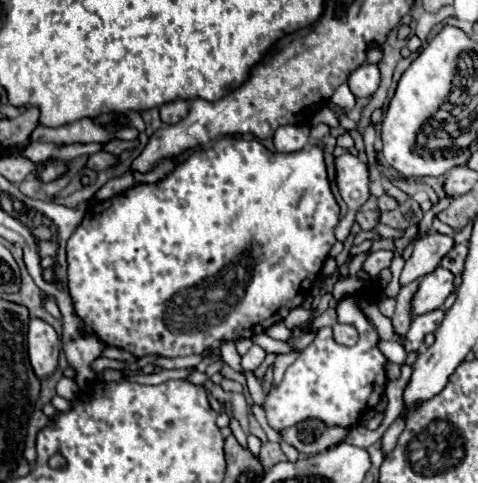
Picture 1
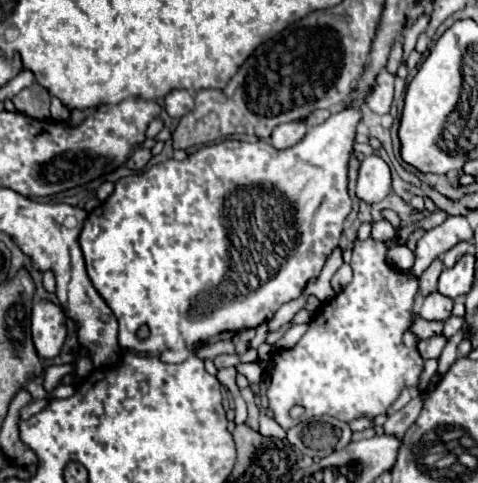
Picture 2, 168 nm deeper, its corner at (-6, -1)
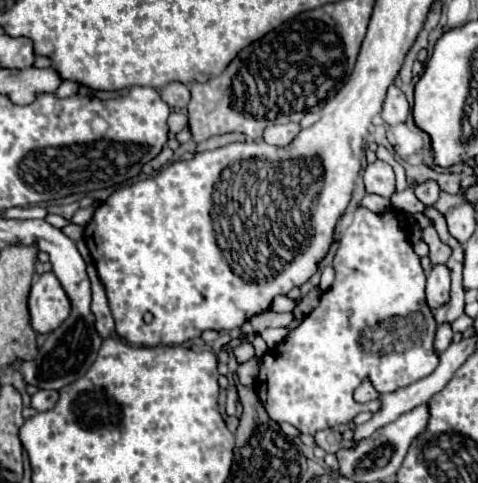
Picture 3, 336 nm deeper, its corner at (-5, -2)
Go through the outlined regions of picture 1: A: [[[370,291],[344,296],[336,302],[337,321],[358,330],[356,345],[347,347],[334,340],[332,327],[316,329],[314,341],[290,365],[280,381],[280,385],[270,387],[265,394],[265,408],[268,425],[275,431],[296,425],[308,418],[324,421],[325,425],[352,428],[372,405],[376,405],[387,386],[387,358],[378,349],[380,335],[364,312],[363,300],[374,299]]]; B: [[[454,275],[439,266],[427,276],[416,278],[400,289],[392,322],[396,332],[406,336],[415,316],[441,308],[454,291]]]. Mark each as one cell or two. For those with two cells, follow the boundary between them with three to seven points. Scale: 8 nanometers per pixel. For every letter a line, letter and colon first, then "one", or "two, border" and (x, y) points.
A: one
B: two, border (421, 278), (415, 295), (411, 300), (411, 311), (415, 315)

